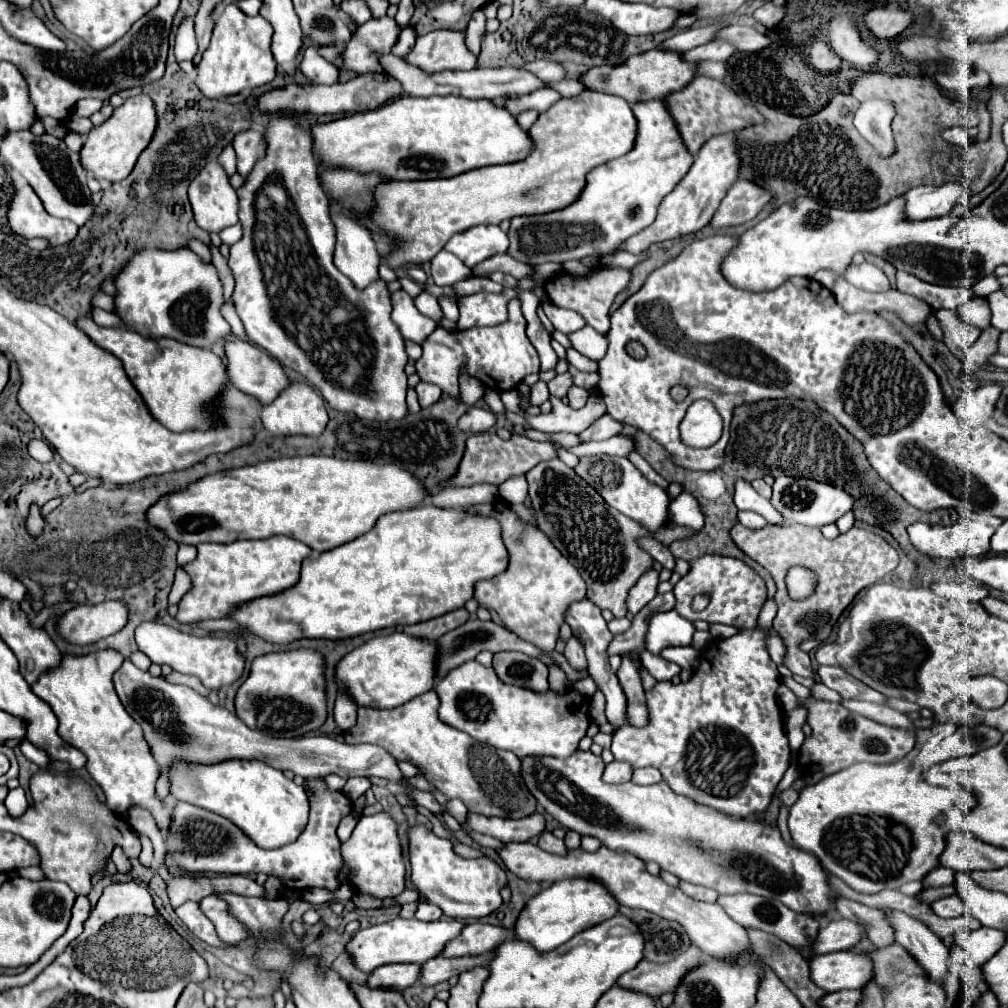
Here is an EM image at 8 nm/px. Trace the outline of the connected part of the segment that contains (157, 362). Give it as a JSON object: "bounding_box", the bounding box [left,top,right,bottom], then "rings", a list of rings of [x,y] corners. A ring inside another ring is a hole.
{"bounding_box":[78,319,228,431],"rings":[[[80,319],[78,327],[90,335],[94,343],[124,363],[126,375],[134,387],[138,387],[150,413],[170,431],[188,431],[198,427],[206,429],[214,425],[214,417],[206,411],[206,405],[224,389],[228,379],[222,359],[212,351],[190,347],[186,343],[178,343],[176,339],[144,337],[124,327],[100,327],[92,319]]]}

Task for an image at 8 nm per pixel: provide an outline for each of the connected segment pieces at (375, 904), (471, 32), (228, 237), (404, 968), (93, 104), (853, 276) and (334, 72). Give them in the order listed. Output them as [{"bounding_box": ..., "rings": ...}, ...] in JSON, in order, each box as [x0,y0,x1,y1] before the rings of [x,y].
[{"bounding_box":[352,891,382,909],"rings":[[[358,891],[352,895],[352,901],[360,909],[380,909],[382,907],[382,899],[374,899],[372,895],[358,895]]]},{"bounding_box":[465,10,486,56],"rings":[[[476,10],[468,23],[466,29],[465,43],[478,56],[481,51],[481,42],[486,32],[486,16],[482,10]]]},{"bounding_box":[220,223,242,245],"rings":[[[240,223],[234,225],[234,227],[228,227],[228,229],[224,229],[224,231],[220,233],[220,239],[222,239],[224,245],[234,245],[240,237],[242,237],[242,227],[240,227]]]},{"bounding_box":[368,963,420,989],"rings":[[[402,963],[402,965],[382,965],[374,969],[368,977],[368,987],[388,987],[388,989],[406,989],[414,985],[420,977],[418,963]]]},{"bounding_box":[74,99,102,117],"rings":[[[82,99],[82,101],[76,103],[76,111],[74,113],[80,115],[80,117],[90,117],[100,107],[102,107],[102,101],[98,101],[98,99]]]},{"bounding_box":[844,263,890,291],"rings":[[[862,263],[858,267],[850,265],[846,275],[844,275],[854,287],[864,289],[864,291],[888,291],[890,283],[886,275],[872,263]]]},{"bounding_box":[300,47,340,85],"rings":[[[308,47],[304,51],[304,59],[302,59],[300,69],[310,79],[312,85],[334,85],[340,79],[340,71],[334,65],[330,65],[326,59],[322,59],[314,51],[314,47]]]}]

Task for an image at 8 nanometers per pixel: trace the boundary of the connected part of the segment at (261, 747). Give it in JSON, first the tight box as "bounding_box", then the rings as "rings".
{"bounding_box":[114,659,404,781],"rings":[[[130,659],[114,673],[116,693],[128,715],[142,727],[144,739],[150,745],[160,771],[168,771],[174,759],[190,763],[218,763],[224,759],[260,759],[280,771],[290,769],[300,777],[326,777],[336,773],[344,779],[350,777],[382,777],[388,781],[404,781],[404,775],[386,749],[378,745],[348,745],[328,735],[310,735],[296,739],[274,739],[260,731],[246,727],[234,713],[220,705],[212,705],[208,697],[198,695],[184,685],[168,683],[162,675],[152,677],[140,671]]]}

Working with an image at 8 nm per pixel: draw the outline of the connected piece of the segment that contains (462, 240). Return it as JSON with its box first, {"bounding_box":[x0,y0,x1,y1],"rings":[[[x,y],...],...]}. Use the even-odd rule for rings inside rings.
{"bounding_box":[444,225,508,267],"rings":[[[476,225],[472,229],[456,233],[444,249],[454,253],[468,267],[476,267],[492,255],[506,253],[508,245],[508,237],[498,225]]]}

